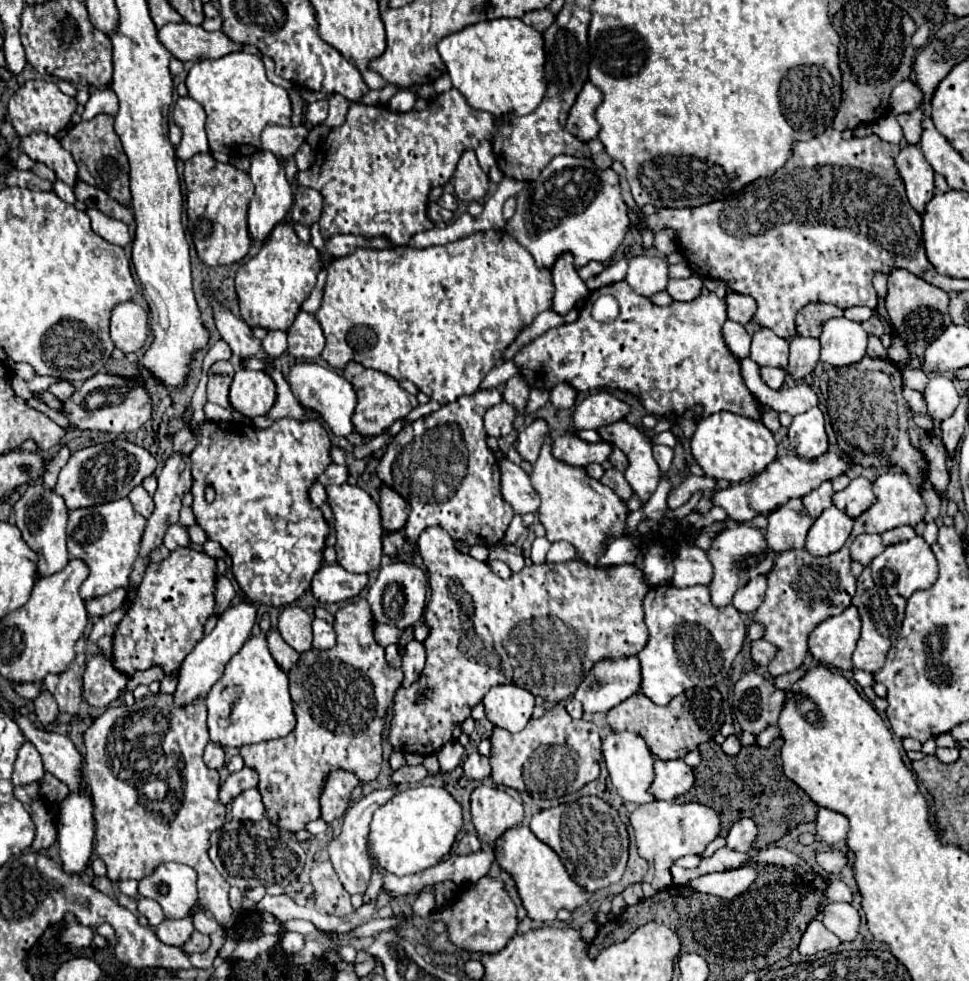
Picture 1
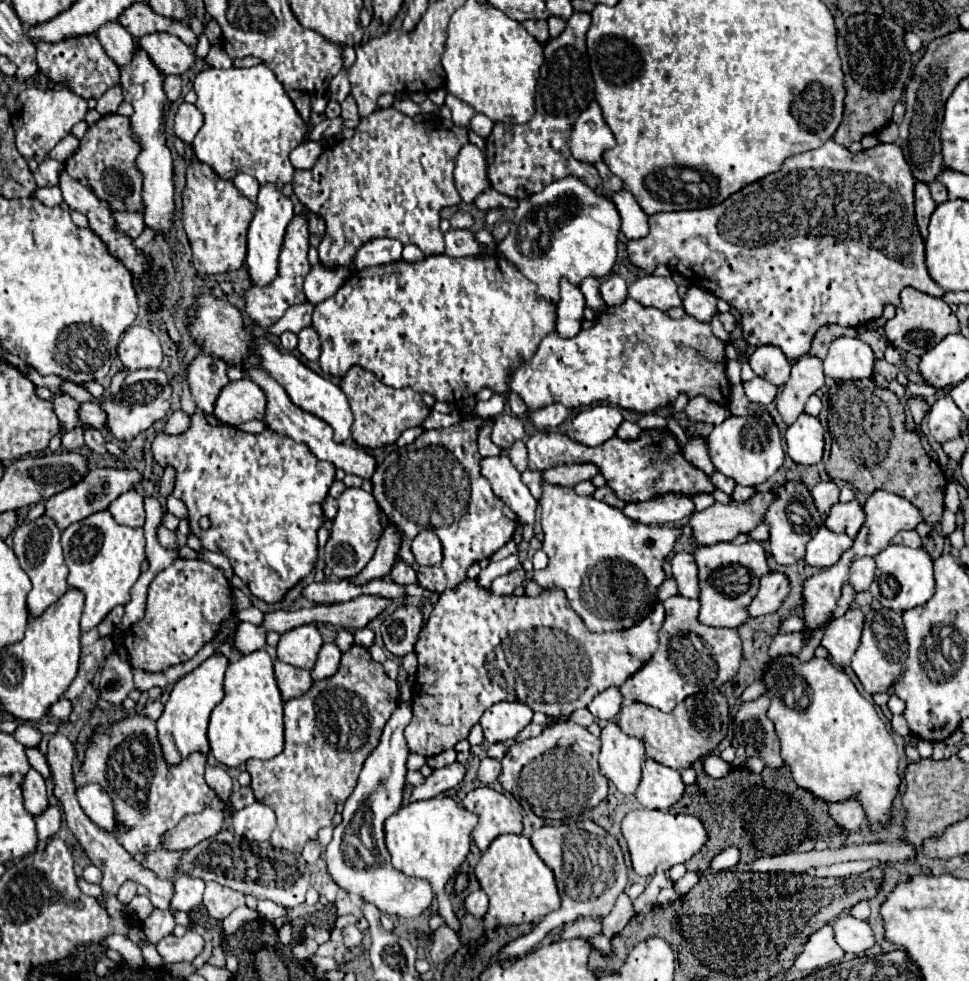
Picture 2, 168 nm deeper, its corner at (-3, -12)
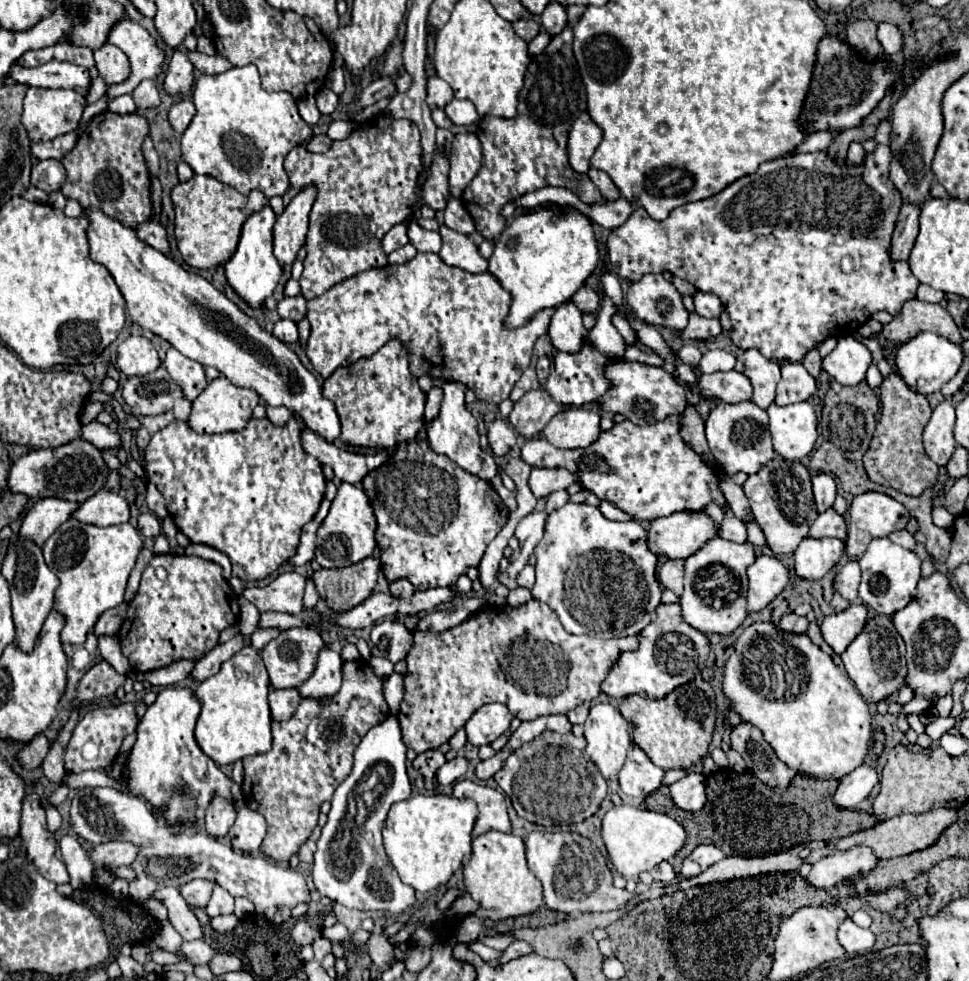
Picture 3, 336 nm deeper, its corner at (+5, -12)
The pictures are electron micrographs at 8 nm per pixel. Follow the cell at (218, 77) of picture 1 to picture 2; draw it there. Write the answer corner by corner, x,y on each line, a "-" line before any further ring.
251,66
251,68
229,68
229,70
217,70
207,68
197,74
195,78
195,92
197,92
197,108
205,116
205,124
197,132
193,140
193,152
195,158
203,164
207,164
219,178
233,180
235,174
245,172
251,174
261,186
263,184
275,184
277,188
283,188
293,180
295,168
289,162
289,152
297,148
301,142
305,142
309,126
295,110
291,98
285,94
283,86
277,82
275,74
263,66

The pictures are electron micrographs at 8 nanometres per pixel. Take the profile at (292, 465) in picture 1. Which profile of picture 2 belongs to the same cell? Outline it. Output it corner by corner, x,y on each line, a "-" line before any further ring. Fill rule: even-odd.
195,412
191,416
191,424
189,428
183,432
183,434
177,434
177,436
169,436
169,434
157,434
155,440
153,440
153,456
155,460
161,464
161,466
173,466
175,468
175,488
173,488
173,496
183,500
185,506
187,506
187,520
189,520
189,526
191,526
191,532
201,540
203,548
205,550
215,550
215,552
223,552
231,566
233,566
233,572
249,586
251,594
265,600
265,602
279,602
283,598
283,594
295,586
299,580
303,580
315,566
317,562
317,530
323,526
323,508
321,508
321,502
325,500
327,492
329,492
329,486
333,484
335,480
335,466
331,462
321,462
317,460
311,450
307,448
307,444
299,444
295,440
291,440
289,436
281,436
269,428
265,428
261,434
249,434
249,432
243,432
239,428
233,428
233,426
211,426
207,420
205,420
205,414
203,412
-
201,516
207,516
211,520
211,526
207,530
203,530
199,526
199,518

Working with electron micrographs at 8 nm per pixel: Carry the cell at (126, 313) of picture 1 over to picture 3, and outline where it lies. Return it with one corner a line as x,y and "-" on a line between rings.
129,336
117,348
117,368
125,376
145,376
161,364
155,346
143,336

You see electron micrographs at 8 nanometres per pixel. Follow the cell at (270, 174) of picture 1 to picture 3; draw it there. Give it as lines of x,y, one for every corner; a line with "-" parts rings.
265,204
259,212
251,214
241,230
241,240
231,256
231,260
225,264
225,276
233,290
253,308
261,306
265,298
269,298
281,278
281,266
273,256
273,226
275,226
277,214
269,204

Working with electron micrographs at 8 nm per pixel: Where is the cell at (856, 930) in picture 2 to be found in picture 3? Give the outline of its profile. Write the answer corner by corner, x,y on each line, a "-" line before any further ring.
847,918
839,924
837,938
839,938
839,944
845,948
845,952
849,952
849,954
865,954
875,944
873,932
857,926
851,918

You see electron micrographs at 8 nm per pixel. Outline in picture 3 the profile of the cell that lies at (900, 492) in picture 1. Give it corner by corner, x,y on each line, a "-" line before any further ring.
865,492
853,498
849,506
849,534
845,542
845,552
849,558
859,558
875,538
889,536
895,530
903,530
909,522
909,512
897,500
881,494
881,492

